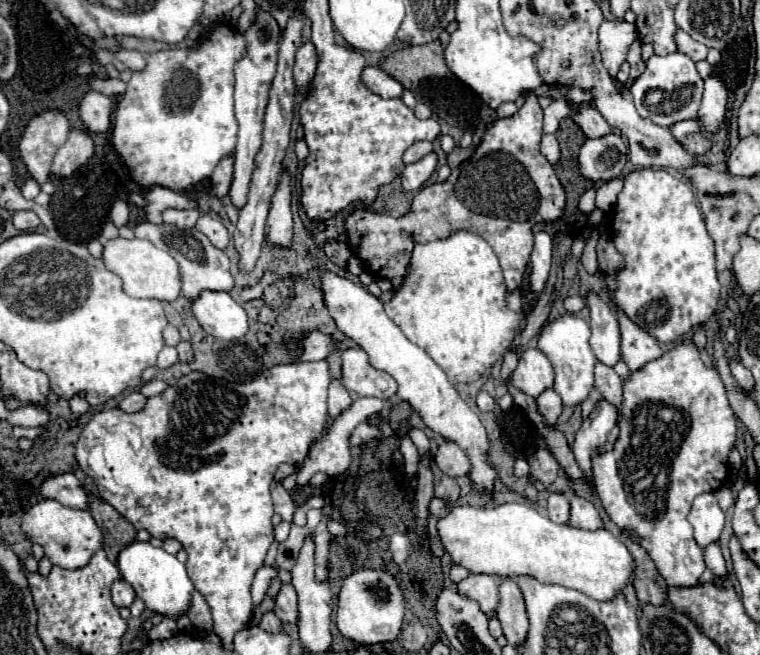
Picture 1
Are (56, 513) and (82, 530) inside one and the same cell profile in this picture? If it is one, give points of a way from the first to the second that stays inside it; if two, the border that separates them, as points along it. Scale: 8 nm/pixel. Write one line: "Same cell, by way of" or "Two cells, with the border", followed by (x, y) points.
Same cell, by way of (72, 514)

